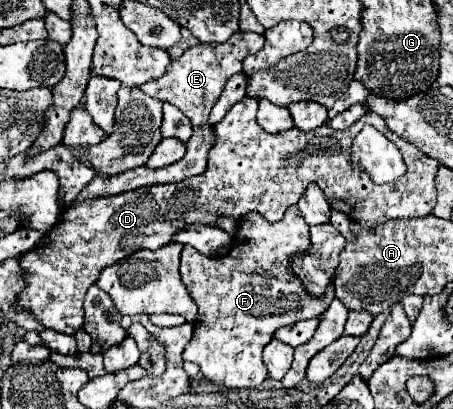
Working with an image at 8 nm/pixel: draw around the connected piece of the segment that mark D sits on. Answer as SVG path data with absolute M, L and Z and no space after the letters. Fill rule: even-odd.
M243 97L227 111L221 119L223 135L219 133L215 149L209 151L209 167L203 175L173 185L149 185L137 191L93 199L91 203L81 203L61 213L51 233L43 235L41 241L21 257L21 267L27 271L27 287L19 293L19 309L31 309L47 329L73 335L83 325L85 293L105 267L139 249L159 249L171 243L187 225L201 223L215 227L221 217L241 219L247 211L257 211L269 223L275 223L289 205L299 201L311 181L323 189L333 209L369 227L387 219L423 217L431 213L435 205L437 159L431 159L389 131L385 121L373 111L367 111L343 131L321 125L307 133L293 127L275 135L259 127L255 113L257 99L253 97ZM365 123L379 129L401 149L407 173L397 181L377 185L369 181L366 172L349 162L351 139Z

